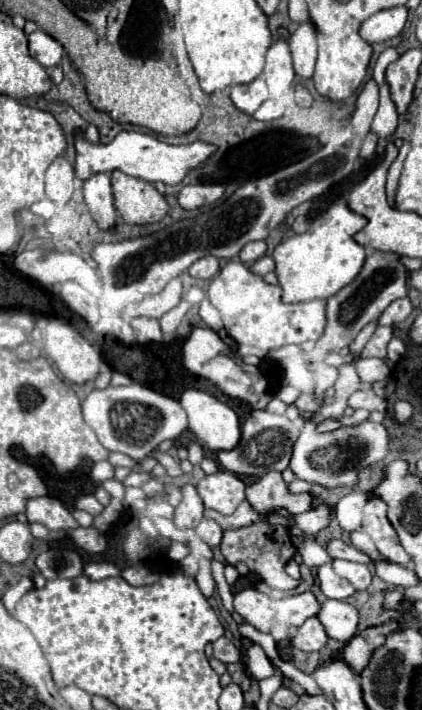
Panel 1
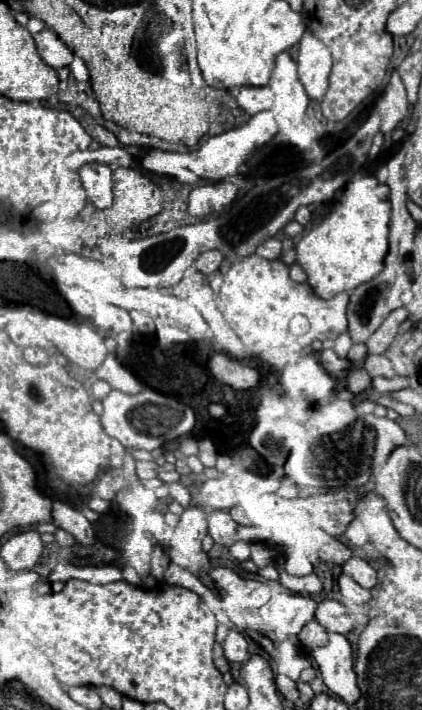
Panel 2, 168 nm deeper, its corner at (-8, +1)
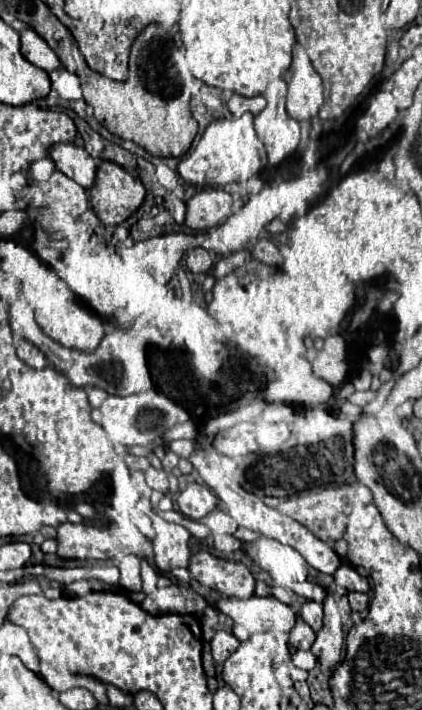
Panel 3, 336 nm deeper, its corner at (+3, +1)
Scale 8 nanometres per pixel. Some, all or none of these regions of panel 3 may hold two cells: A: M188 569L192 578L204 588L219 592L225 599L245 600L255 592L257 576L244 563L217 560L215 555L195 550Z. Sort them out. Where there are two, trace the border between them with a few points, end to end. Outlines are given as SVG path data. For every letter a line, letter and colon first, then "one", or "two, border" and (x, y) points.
A: one

